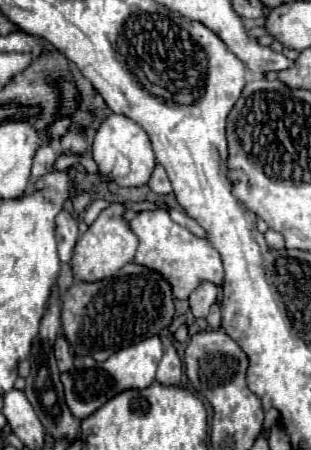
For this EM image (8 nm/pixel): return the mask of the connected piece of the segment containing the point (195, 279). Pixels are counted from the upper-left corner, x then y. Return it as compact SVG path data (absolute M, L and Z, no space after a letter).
M165 209L143 211L129 225L133 233L139 237L135 261L141 265L149 265L149 269L157 269L157 273L161 273L163 277L169 277L169 283L173 285L173 295L177 299L187 299L205 281L221 285L223 265L219 253L209 245L207 239L197 237L189 229L171 221Z

